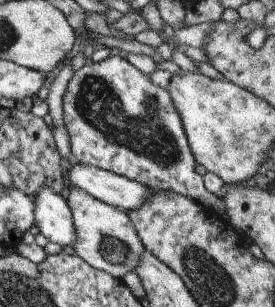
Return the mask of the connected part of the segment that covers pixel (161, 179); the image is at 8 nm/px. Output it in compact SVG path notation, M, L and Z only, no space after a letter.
M113 52L102 61L85 62L72 74L62 94L62 121L76 162L127 177L153 190L173 191L215 211L225 209L220 195L211 194L194 170L195 159L169 93L153 84L121 54Z

